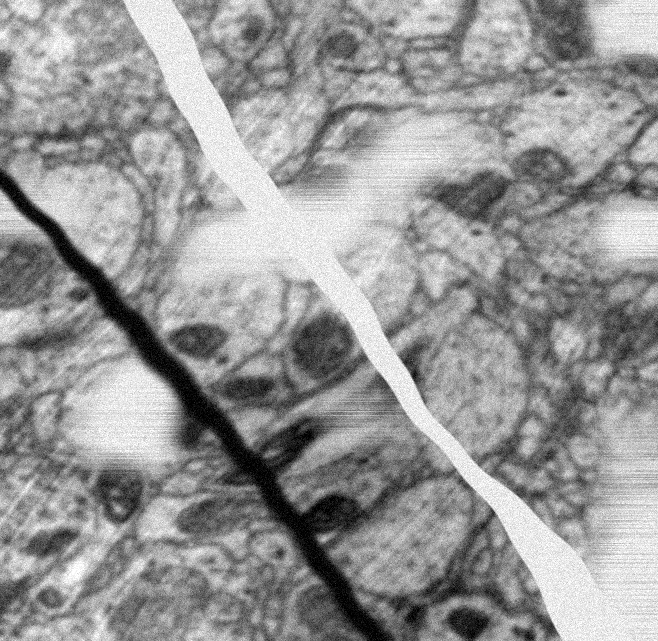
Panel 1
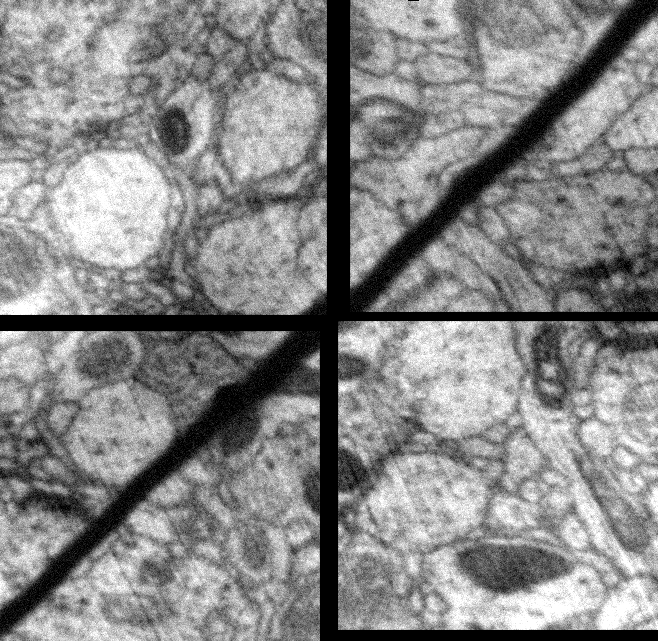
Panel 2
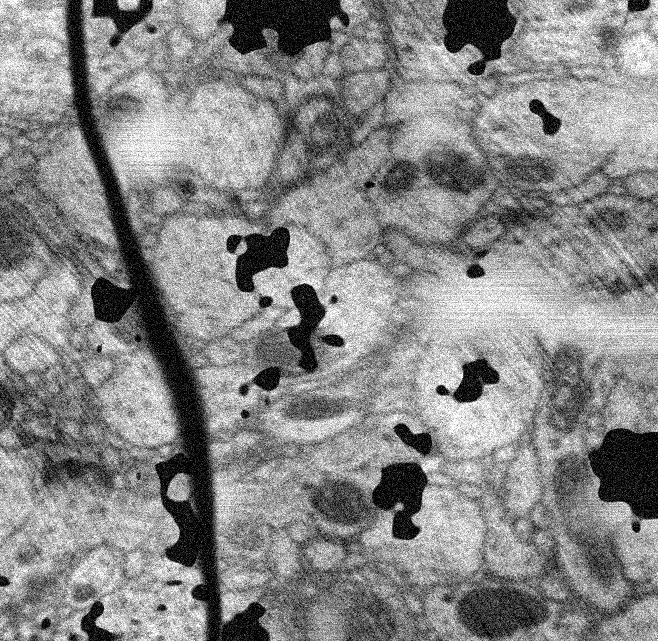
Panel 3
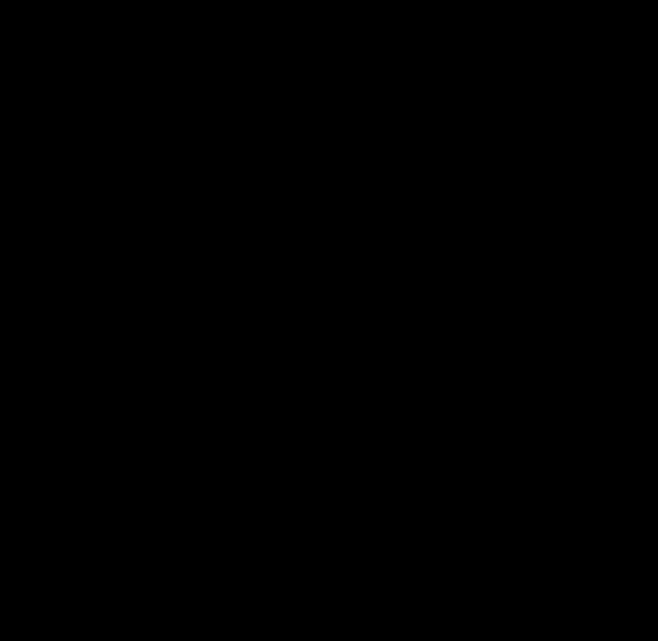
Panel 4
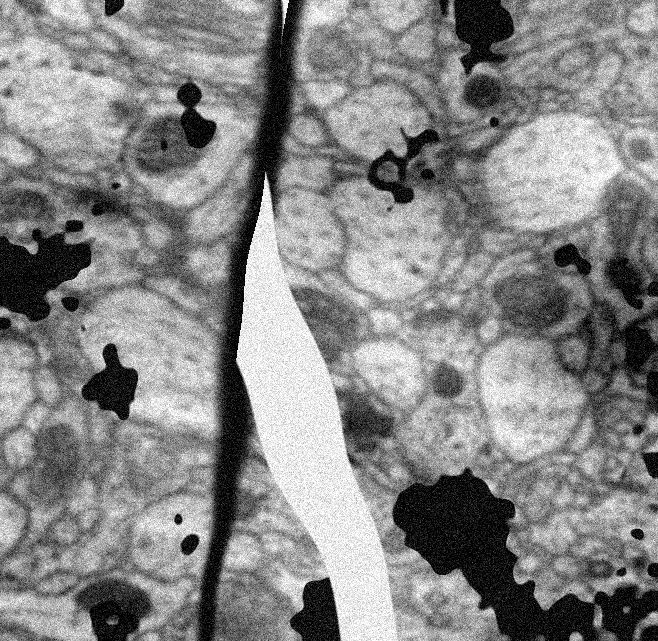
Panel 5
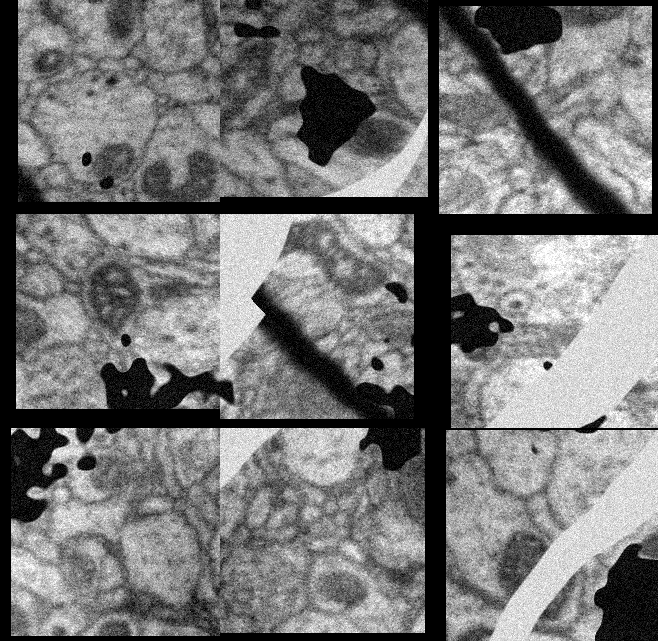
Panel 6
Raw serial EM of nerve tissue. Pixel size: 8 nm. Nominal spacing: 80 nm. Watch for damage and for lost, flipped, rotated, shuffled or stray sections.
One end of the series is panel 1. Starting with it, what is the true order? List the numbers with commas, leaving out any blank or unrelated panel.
1, 6, 2, 3, 5

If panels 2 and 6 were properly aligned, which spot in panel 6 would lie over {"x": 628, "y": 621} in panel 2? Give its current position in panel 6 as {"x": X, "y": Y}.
{"x": 237, "y": 160}

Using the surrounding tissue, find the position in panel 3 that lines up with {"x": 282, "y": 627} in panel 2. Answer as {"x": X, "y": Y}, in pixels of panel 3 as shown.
{"x": 284, "y": 612}

